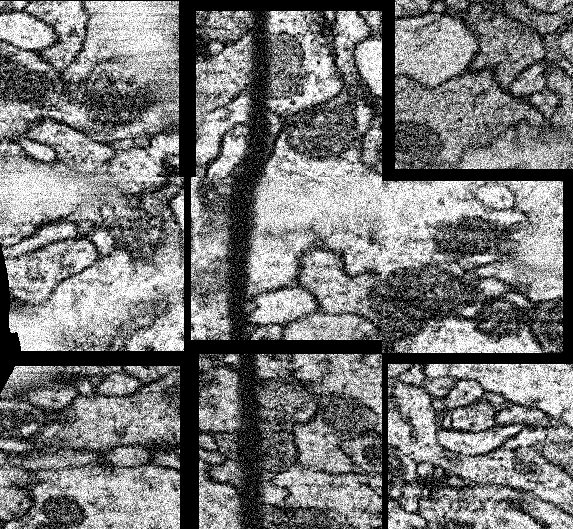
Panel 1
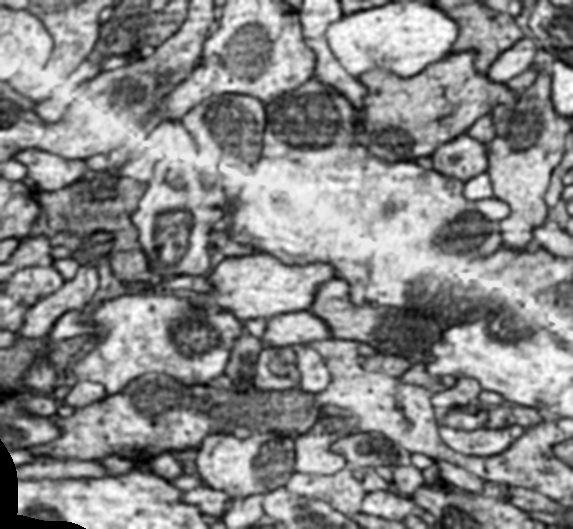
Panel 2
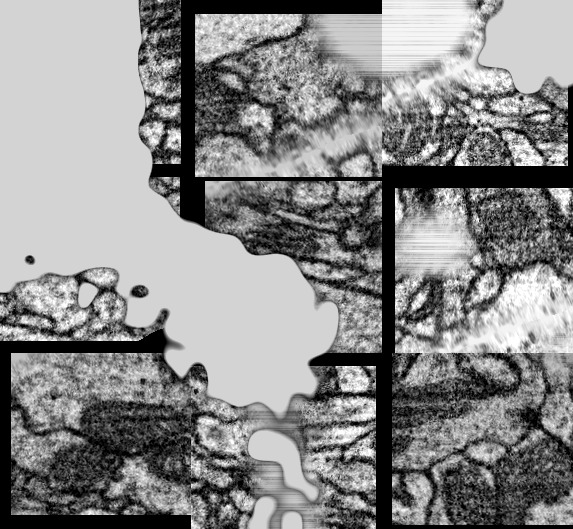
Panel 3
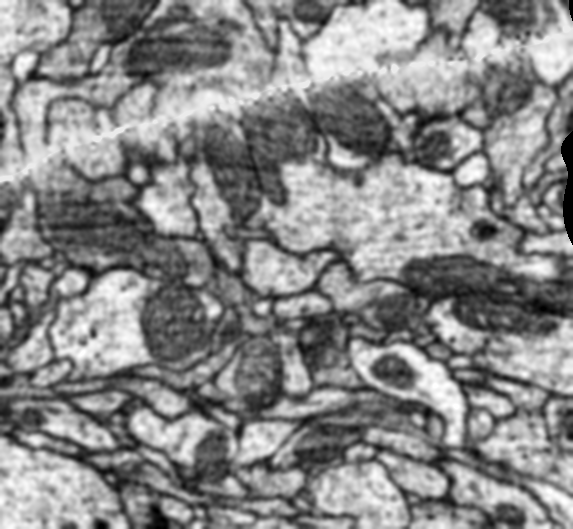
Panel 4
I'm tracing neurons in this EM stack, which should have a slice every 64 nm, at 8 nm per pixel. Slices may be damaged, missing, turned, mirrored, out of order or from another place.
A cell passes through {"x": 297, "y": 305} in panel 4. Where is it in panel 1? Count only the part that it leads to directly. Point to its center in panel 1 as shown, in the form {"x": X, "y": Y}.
{"x": 280, "y": 307}

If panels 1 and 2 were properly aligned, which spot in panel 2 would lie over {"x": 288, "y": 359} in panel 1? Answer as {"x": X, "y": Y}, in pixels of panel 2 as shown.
{"x": 286, "y": 367}

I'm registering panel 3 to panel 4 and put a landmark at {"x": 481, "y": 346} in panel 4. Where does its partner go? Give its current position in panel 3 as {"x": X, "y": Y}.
{"x": 180, "y": 502}

